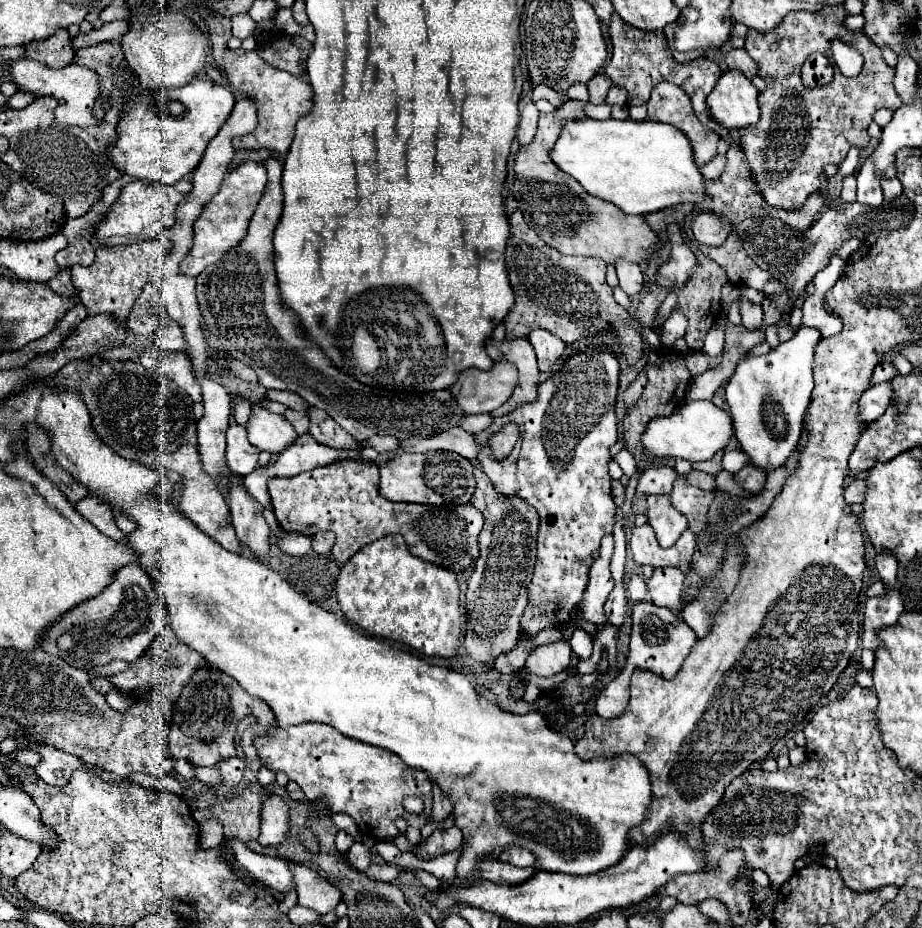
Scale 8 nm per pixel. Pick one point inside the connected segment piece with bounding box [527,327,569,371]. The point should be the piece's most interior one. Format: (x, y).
(549, 349)

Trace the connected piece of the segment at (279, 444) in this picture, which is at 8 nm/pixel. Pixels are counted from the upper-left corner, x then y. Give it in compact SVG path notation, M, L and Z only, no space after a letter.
M257 409L251 413L247 423L247 433L251 445L271 455L285 451L299 437L293 425L283 415L267 413L265 409Z

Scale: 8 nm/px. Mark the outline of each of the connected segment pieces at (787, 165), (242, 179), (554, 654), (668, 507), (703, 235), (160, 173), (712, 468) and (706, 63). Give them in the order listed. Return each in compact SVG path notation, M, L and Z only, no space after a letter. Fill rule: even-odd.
M835 5L835 7L823 7L821 11L813 11L813 13L789 13L781 21L779 27L775 27L773 31L767 31L767 33L759 33L755 29L747 31L743 49L757 63L757 67L759 67L757 75L767 81L767 87L765 87L765 91L759 93L761 119L755 125L739 129L739 135L741 135L743 153L751 167L751 177L753 177L755 185L759 187L763 199L767 199L769 205L789 209L789 211L801 209L805 199L811 193L821 189L821 179L825 177L823 167L827 163L841 165L841 161L847 157L847 151L851 147L865 149L869 145L871 137L867 133L867 127L873 121L873 113L881 107L897 109L901 105L901 97L897 95L897 91L893 87L895 69L883 61L879 47L869 37L865 37L863 31L851 31L843 25L845 17L847 17L847 13L843 11L843 5ZM833 37L839 37L845 43L851 43L855 49L859 49L859 53L865 59L863 71L853 79L849 79L841 73L835 73L831 83L825 87L815 87L815 89L805 87L801 83L801 67L803 67L805 59L811 53L823 53L825 57L831 59L829 45L831 45Z
M245 161L239 167L227 171L227 175L221 183L221 189L203 207L203 213L197 217L197 221L193 225L193 247L179 265L181 273L197 277L207 265L213 265L215 261L219 261L225 251L235 247L245 237L247 223L263 195L265 183L267 183L267 171L265 171L263 163Z
M567 639L555 641L555 643L547 643L547 645L539 645L529 659L525 661L525 671L541 675L541 677L551 677L557 675L561 671L565 671L569 667L569 659L571 659L571 647Z
M649 495L649 525L657 533L661 547L671 547L677 543L681 533L687 529L687 519L671 505L669 495Z
M701 213L693 221L693 235L701 245L718 247L725 243L733 231L728 219L719 219L713 213Z
M113 71L113 77L125 87L125 95L117 123L117 139L109 143L107 155L121 173L139 181L173 185L193 173L209 141L217 135L235 105L233 91L209 79L193 79L179 89L141 91L133 71Z
M719 451L719 455L717 457L713 457L713 459L709 459L709 461L701 461L701 463L695 463L693 467L695 469L703 469L705 473L719 473L721 471L721 457L723 457L723 453L725 451Z
M613 13L609 33L611 33L611 43L613 43L613 57L603 67L603 73L611 77L613 85L619 85L619 87L627 89L627 93L629 93L627 107L647 103L653 87L661 81L669 81L669 83L679 85L691 97L695 115L699 117L701 123L705 123L709 129L713 129L719 135L729 135L729 129L715 123L709 117L707 107L705 107L705 99L717 83L717 73L721 75L721 69L717 67L717 63L713 63L709 59L701 59L701 57L693 59L689 63L677 63L671 57L671 49L667 45L667 39L665 39L663 31L641 31L637 27L629 27L617 13Z

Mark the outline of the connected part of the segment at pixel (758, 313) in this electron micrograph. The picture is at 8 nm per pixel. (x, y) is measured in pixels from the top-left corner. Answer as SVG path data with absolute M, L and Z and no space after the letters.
M741 297L739 299L739 305L741 305L741 317L743 317L743 325L751 331L759 329L761 323L763 323L763 311L759 305L753 305L747 297Z

